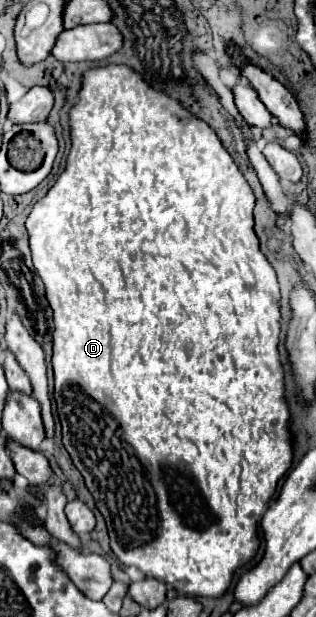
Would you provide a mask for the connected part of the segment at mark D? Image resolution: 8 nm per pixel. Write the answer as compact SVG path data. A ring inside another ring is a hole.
M118 65L100 67L100 69L92 69L92 71L88 71L84 75L84 79L82 79L82 91L80 91L80 101L70 111L70 125L72 125L72 149L70 149L70 155L68 155L68 161L66 161L66 169L58 177L56 185L34 205L32 213L26 219L26 229L30 233L32 261L34 261L34 267L36 267L38 275L42 277L42 281L46 285L46 297L48 297L48 303L50 303L50 307L54 311L54 333L52 333L52 337L54 337L54 355L52 355L52 369L54 369L54 387L56 387L58 415L60 415L60 423L62 423L62 441L64 441L66 451L72 457L72 463L82 473L82 477L86 481L86 487L88 487L88 491L92 493L92 497L96 501L96 509L106 519L108 533L110 533L110 549L112 549L112 553L126 567L134 565L146 577L160 579L160 581L172 585L182 595L218 599L218 597L222 597L230 589L230 585L234 581L234 573L242 565L250 563L256 557L258 547L260 547L258 523L260 523L262 515L266 513L266 509L270 507L270 501L276 497L276 485L278 485L278 481L292 467L292 459L294 459L294 437L290 433L290 419L292 419L292 415L290 415L290 409L288 409L288 403L286 403L286 377L284 377L282 357L280 357L280 351L278 351L278 345L280 345L280 321L282 321L280 289L278 289L276 271L270 265L270 261L266 259L266 255L260 251L260 241L258 241L258 237L254 233L254 215L252 215L252 211L254 211L254 201L256 199L254 199L254 193L252 193L248 181L238 171L234 159L226 153L226 149L222 149L222 143L218 141L216 133L204 121L198 121L198 119L190 117L190 113L186 113L186 109L182 109L178 105L178 101L174 101L174 99L166 97L164 93L158 93L150 85L146 85L142 81L142 77L138 77L138 73L134 73L126 65L124 67L118 67Z

